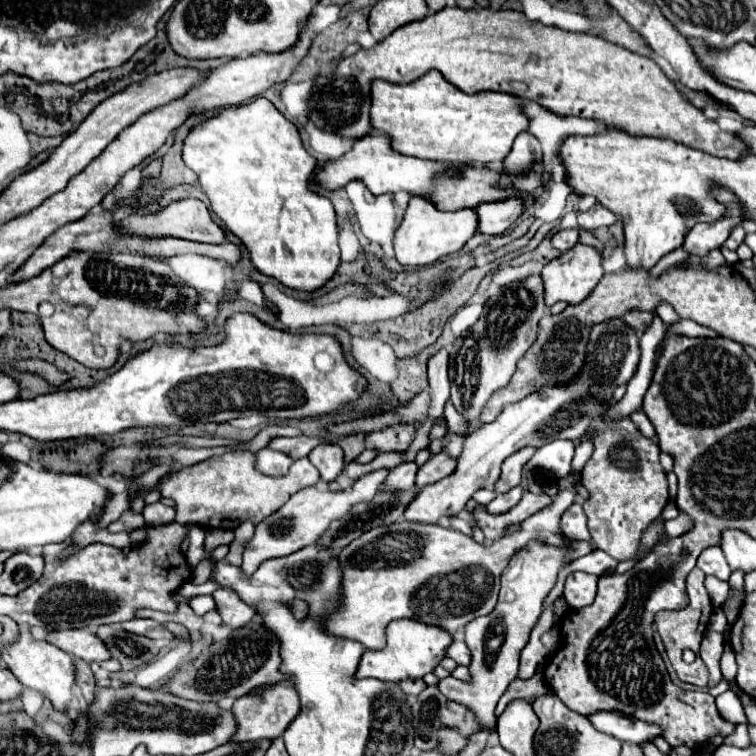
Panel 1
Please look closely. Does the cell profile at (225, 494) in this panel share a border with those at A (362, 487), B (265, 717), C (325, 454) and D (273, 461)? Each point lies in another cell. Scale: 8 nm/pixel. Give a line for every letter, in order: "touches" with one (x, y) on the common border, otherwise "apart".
A: touches (287, 501)
B: apart
C: touches (315, 468)
D: touches (258, 468)

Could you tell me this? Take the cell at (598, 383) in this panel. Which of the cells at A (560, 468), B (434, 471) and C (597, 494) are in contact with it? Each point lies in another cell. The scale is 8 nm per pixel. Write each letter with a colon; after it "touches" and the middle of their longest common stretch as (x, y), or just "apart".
A: touches (558, 439)
B: touches (443, 478)
C: touches (592, 421)

